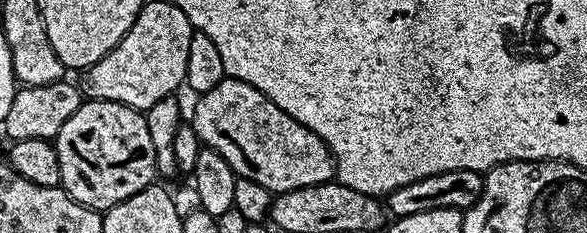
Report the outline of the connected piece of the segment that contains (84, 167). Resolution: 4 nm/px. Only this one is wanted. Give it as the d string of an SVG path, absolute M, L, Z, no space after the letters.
M86 100L72 114L72 118L68 118L68 122L64 122L64 126L60 126L60 134L55 136L53 141L56 154L60 158L60 178L61 189L76 202L80 202L85 208L93 208L95 210L105 210L116 206L120 202L124 202L128 198L132 198L132 194L140 194L140 190L151 187L155 183L158 176L158 167L156 166L156 146L152 146L152 138L148 134L148 122L145 115L137 108L129 108L120 102L104 102L103 100Z

